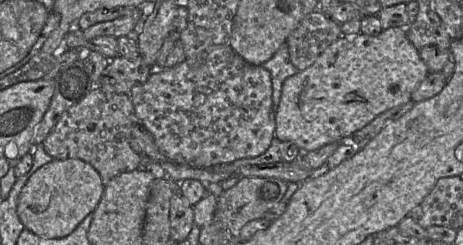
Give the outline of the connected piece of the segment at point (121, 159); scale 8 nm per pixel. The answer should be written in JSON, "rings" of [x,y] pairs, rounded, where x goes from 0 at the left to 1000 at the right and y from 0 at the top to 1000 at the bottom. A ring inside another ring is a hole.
{"rings":[[[212,351],[171,420],[134,465],[117,527],[93,571],[91,592],[97,620],[117,653],[173,649],[197,669],[229,759],[251,718],[298,690],[309,649],[309,633],[289,620],[281,596],[287,563],[283,535],[285,465],[292,465],[289,433],[276,388],[233,376]]]}

